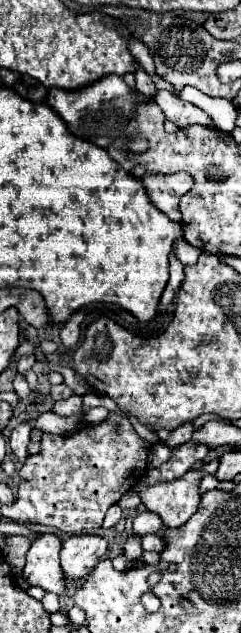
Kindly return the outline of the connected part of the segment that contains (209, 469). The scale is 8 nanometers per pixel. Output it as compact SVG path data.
M215 459L201 467L185 473L177 481L147 485L135 485L135 493L141 497L141 503L147 511L157 513L165 527L181 527L189 521L189 517L197 511L201 495L199 495L199 481L205 473L215 473L219 466L219 459Z

